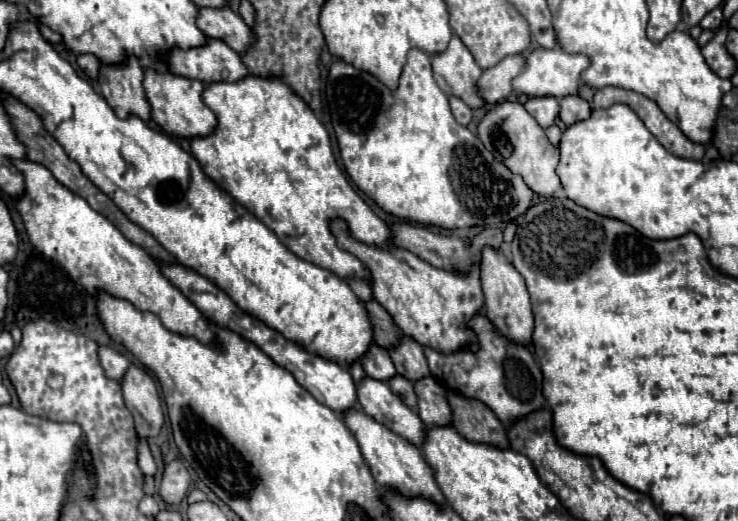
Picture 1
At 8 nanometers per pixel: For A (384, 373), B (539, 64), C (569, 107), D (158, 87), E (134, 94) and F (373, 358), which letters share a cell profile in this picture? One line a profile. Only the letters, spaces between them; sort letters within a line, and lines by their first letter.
A F
B
C
D
E

